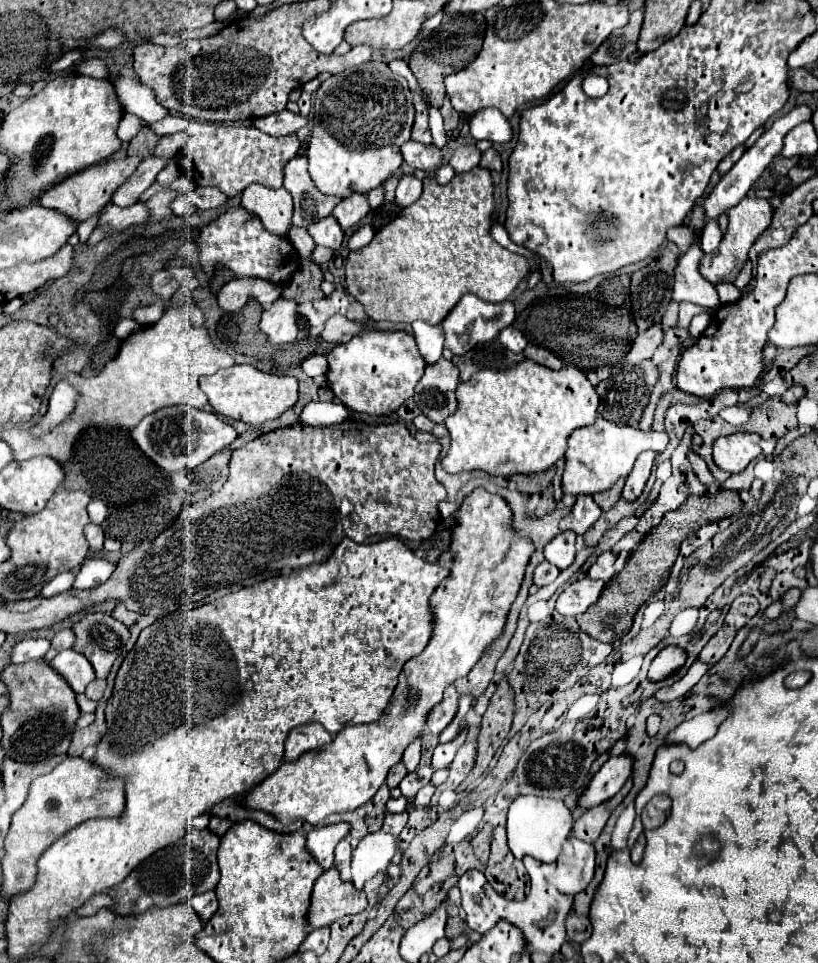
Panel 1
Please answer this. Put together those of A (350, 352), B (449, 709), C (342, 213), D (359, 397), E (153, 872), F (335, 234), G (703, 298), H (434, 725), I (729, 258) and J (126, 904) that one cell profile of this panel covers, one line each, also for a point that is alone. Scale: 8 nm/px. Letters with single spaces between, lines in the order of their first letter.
A D
B H
C
E J
F
G
I

